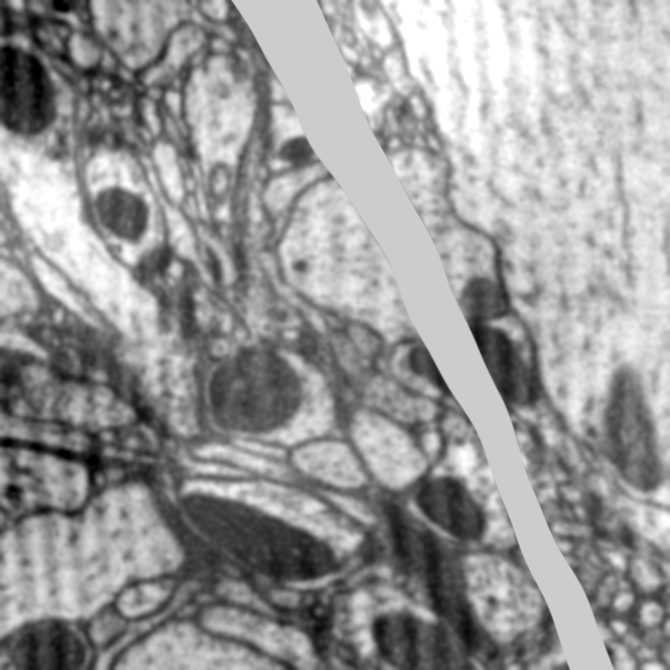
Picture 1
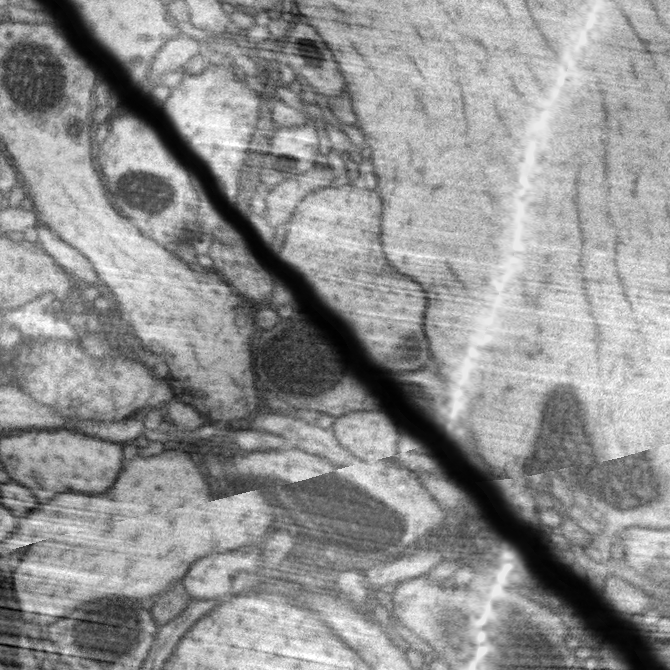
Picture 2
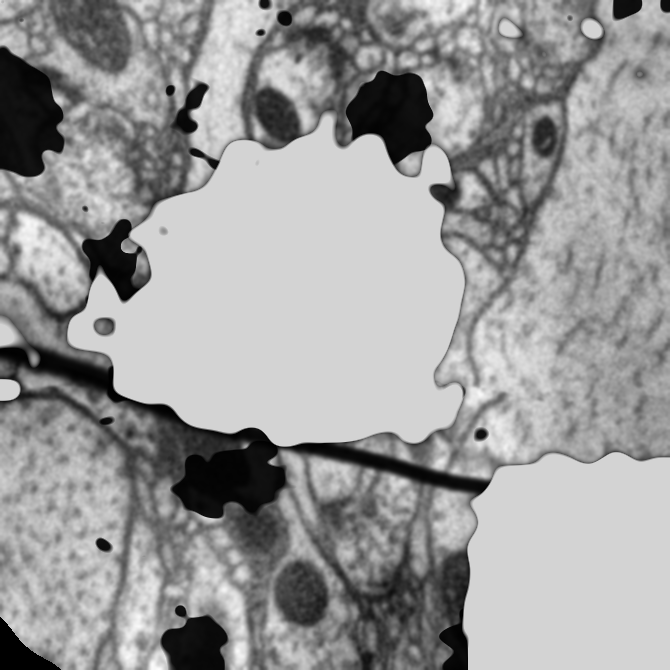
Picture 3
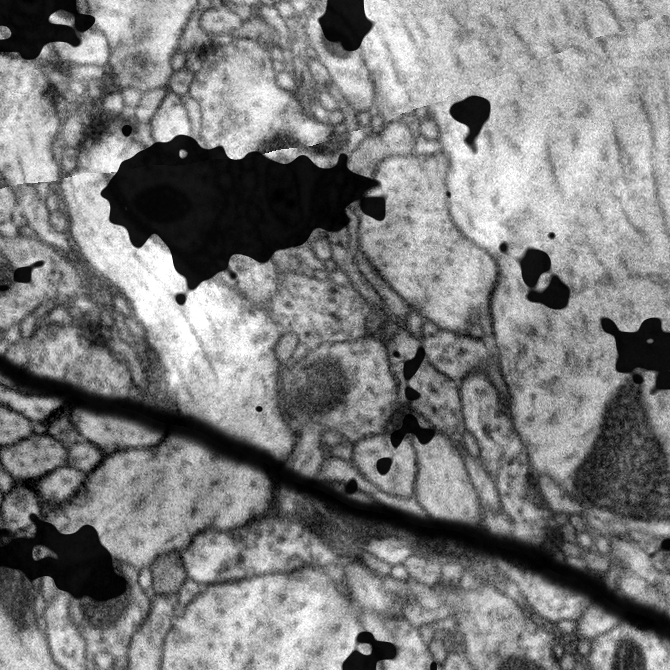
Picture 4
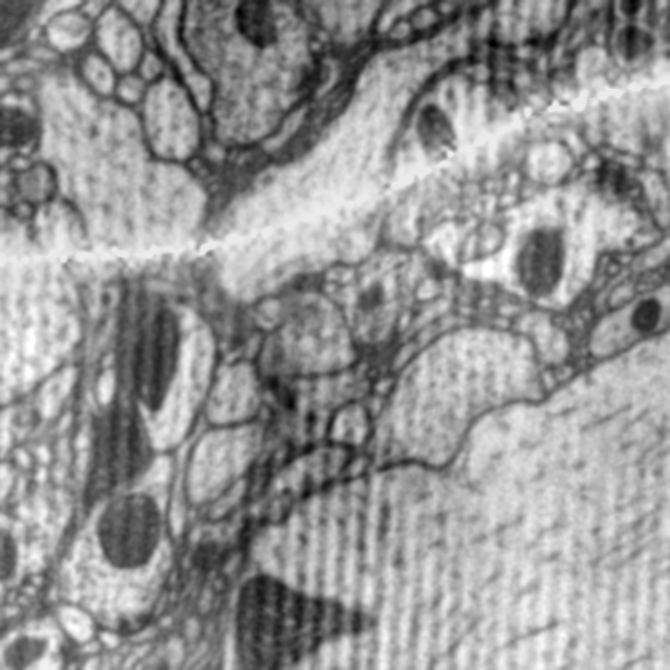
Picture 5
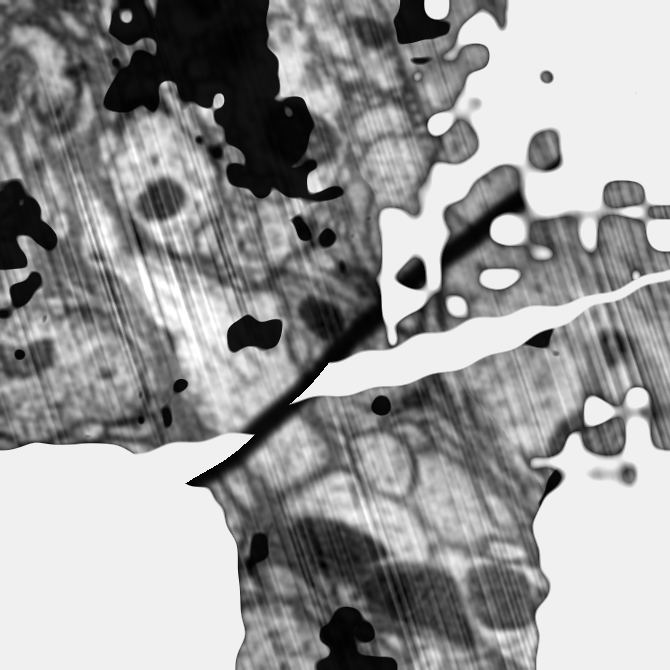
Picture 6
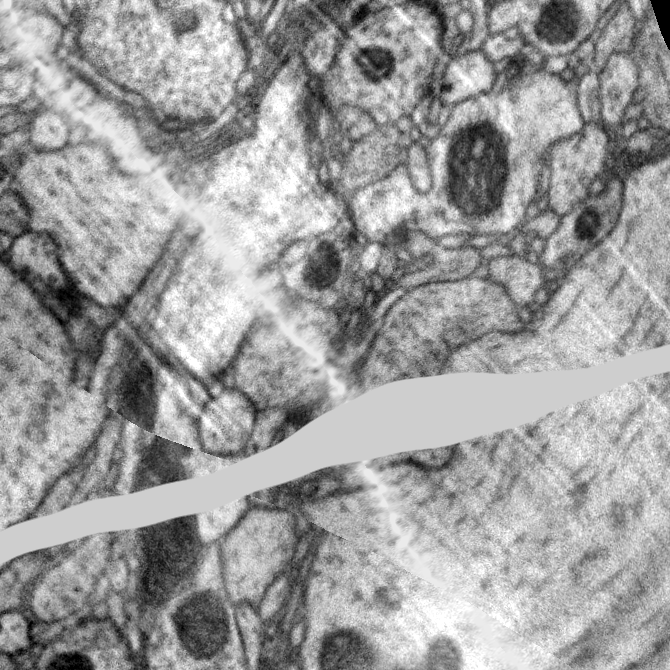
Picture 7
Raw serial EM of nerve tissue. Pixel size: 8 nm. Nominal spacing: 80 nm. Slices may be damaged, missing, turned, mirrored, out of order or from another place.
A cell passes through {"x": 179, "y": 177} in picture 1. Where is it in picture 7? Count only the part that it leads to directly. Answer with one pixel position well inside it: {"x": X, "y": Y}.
{"x": 465, "y": 76}

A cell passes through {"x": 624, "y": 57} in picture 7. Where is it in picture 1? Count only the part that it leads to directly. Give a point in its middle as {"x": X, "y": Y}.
{"x": 214, "y": 4}

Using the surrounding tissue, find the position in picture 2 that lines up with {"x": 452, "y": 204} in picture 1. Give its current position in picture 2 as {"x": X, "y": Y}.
{"x": 384, "y": 249}

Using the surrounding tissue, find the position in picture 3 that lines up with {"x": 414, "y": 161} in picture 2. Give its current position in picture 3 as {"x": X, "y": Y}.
{"x": 547, "y": 284}

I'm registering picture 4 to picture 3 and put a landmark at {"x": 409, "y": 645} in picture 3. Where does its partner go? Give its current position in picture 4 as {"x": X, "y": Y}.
{"x": 608, "y": 562}

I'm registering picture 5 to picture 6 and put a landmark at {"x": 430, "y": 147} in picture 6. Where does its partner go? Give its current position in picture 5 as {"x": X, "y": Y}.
{"x": 533, "y": 398}

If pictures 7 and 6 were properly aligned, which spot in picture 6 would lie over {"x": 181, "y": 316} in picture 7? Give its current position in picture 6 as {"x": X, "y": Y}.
{"x": 275, "y": 469}

